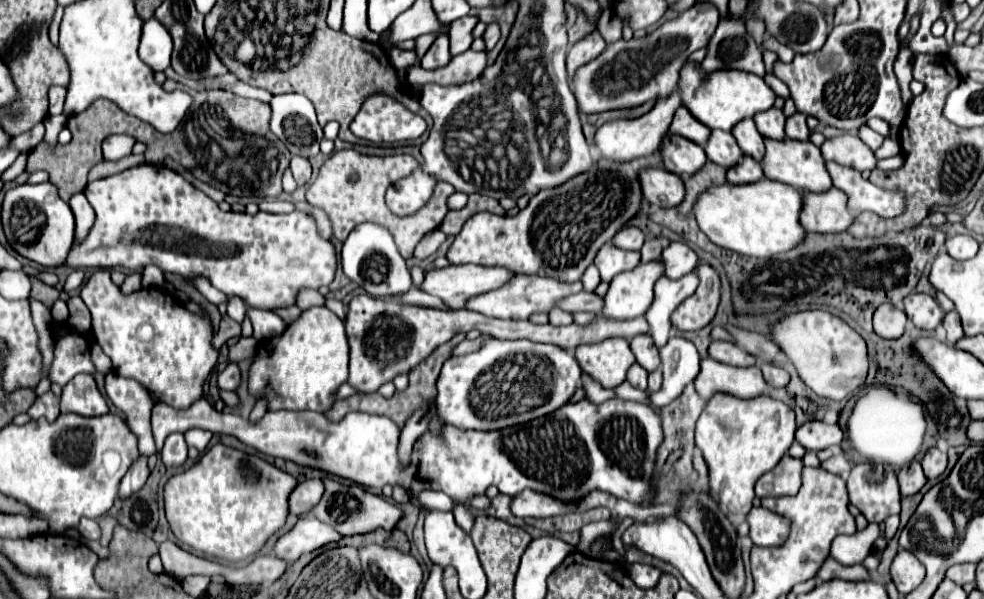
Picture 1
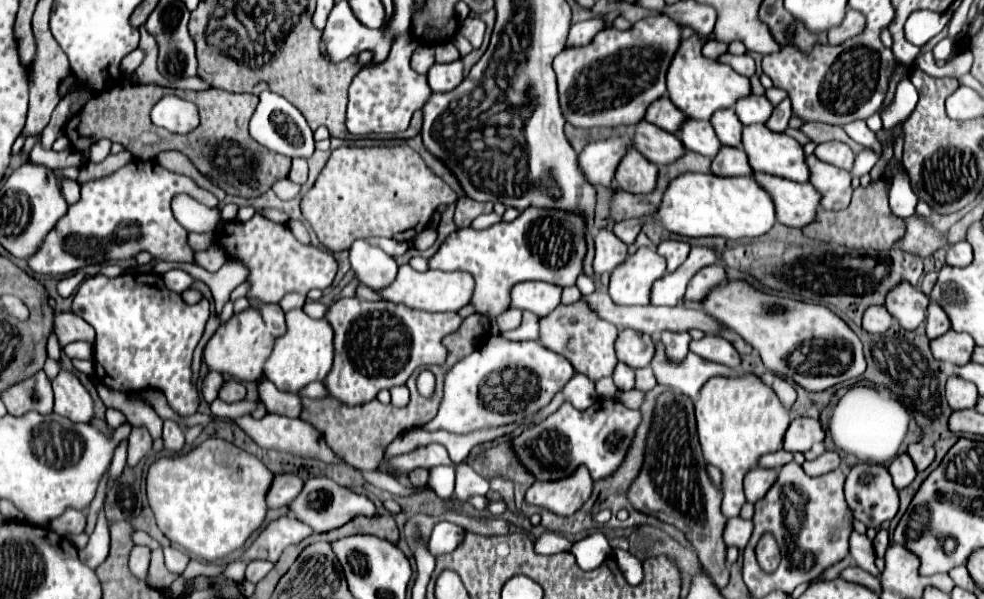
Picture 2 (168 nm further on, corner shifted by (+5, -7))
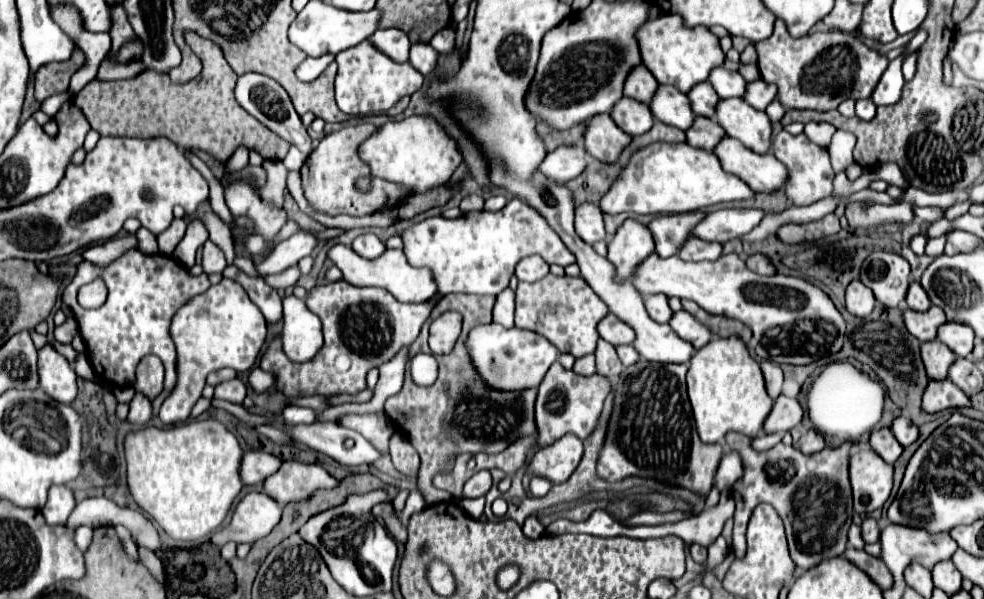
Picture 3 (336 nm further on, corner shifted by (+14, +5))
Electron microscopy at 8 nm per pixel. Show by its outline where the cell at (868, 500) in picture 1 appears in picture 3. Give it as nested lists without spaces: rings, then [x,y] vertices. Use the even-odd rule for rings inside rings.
[[[856,450],[850,454],[850,482],[858,514],[884,506],[892,490],[892,470],[892,464],[886,464],[874,450]]]

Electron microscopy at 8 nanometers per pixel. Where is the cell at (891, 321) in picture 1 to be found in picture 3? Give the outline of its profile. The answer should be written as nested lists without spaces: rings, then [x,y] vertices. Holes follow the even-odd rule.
[[[852,280],[846,286],[846,310],[854,316],[868,316],[874,308],[876,300],[870,288],[866,288],[860,280]]]

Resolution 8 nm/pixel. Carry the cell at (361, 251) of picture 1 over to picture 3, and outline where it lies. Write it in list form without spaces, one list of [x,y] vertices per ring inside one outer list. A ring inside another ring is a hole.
[[[372,232],[360,234],[360,236],[352,242],[352,248],[354,248],[354,252],[358,252],[358,254],[364,256],[364,258],[376,258],[376,256],[380,256],[380,254],[386,250],[384,242],[382,242],[376,234],[372,234]]]

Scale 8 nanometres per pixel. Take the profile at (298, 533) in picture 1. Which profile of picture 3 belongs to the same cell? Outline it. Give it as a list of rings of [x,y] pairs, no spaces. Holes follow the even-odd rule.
[[[248,492],[232,512],[232,522],[210,536],[210,542],[222,546],[230,540],[254,542],[266,536],[280,520],[282,508],[264,492]]]

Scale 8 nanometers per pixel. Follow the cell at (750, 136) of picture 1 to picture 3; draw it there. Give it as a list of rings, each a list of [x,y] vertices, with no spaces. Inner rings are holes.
[[[710,82],[696,84],[686,96],[690,100],[690,106],[692,106],[694,114],[700,114],[700,116],[706,116],[706,118],[714,118],[714,104],[718,100],[718,94],[714,92]]]

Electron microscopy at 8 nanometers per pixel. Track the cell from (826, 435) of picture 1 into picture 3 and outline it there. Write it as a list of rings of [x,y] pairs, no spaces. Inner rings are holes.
[[[780,394],[774,400],[770,414],[766,416],[762,430],[766,434],[774,434],[774,432],[784,434],[784,432],[792,430],[796,424],[800,424],[800,420],[802,420],[802,406],[798,404],[798,400]]]

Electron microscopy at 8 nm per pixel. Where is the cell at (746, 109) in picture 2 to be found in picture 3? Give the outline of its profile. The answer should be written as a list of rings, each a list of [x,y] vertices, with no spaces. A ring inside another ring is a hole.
[[[718,66],[710,72],[708,82],[714,86],[714,90],[720,98],[734,98],[734,96],[742,98],[742,92],[746,88],[746,80],[738,72],[730,72],[722,66]]]

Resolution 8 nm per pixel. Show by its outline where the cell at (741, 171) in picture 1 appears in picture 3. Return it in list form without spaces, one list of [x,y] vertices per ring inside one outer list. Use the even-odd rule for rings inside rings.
[[[694,116],[692,126],[684,134],[690,146],[704,148],[704,150],[712,150],[716,142],[724,136],[722,128],[718,128],[718,122],[712,118],[704,118],[704,116]]]

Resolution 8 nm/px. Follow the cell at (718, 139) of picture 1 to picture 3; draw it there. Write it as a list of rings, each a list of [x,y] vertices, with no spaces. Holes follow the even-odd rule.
[[[660,84],[650,100],[650,110],[654,112],[654,118],[662,120],[664,124],[676,126],[680,130],[690,128],[690,122],[694,120],[694,112],[690,108],[690,102],[682,92],[676,88]]]

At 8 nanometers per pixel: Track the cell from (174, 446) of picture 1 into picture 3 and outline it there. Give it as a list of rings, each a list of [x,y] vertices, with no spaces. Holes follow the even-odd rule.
[[[222,278],[176,310],[170,322],[170,338],[176,346],[178,380],[160,406],[158,416],[164,424],[184,422],[190,416],[210,372],[220,368],[234,368],[238,372],[252,370],[266,340],[266,322],[242,286],[230,278]]]

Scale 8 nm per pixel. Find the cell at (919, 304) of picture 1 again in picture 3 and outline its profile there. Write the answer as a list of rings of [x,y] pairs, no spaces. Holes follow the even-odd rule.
[[[872,252],[860,268],[860,282],[874,292],[878,302],[888,308],[904,304],[910,284],[910,264],[900,254]]]

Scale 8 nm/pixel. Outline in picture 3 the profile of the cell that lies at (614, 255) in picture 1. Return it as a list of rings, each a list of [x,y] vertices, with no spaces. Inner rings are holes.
[[[584,202],[584,204],[576,206],[574,228],[576,228],[578,236],[580,236],[586,244],[594,244],[594,242],[598,242],[598,240],[604,240],[604,238],[606,238],[604,218],[602,218],[602,210],[598,208],[598,204]]]

